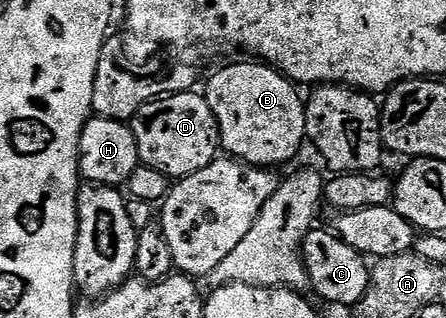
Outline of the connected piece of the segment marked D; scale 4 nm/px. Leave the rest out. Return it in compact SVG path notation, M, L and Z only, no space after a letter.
M196 92L187 94L169 94L167 98L154 98L137 112L131 119L130 125L138 152L143 165L158 168L158 172L168 175L169 179L179 180L206 168L221 153L220 129L216 123L214 112L210 108L207 97L196 95Z

